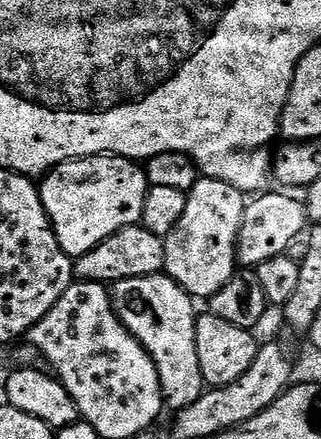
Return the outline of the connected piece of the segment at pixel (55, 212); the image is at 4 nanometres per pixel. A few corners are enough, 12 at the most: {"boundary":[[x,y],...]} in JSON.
{"boundary":[[143,165],[52,167],[40,199],[73,260],[137,225]]}

